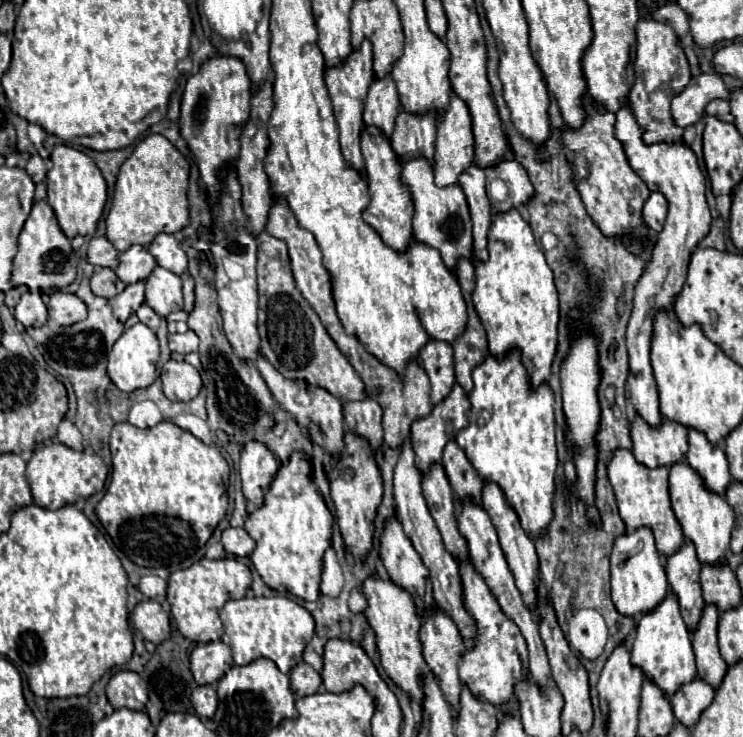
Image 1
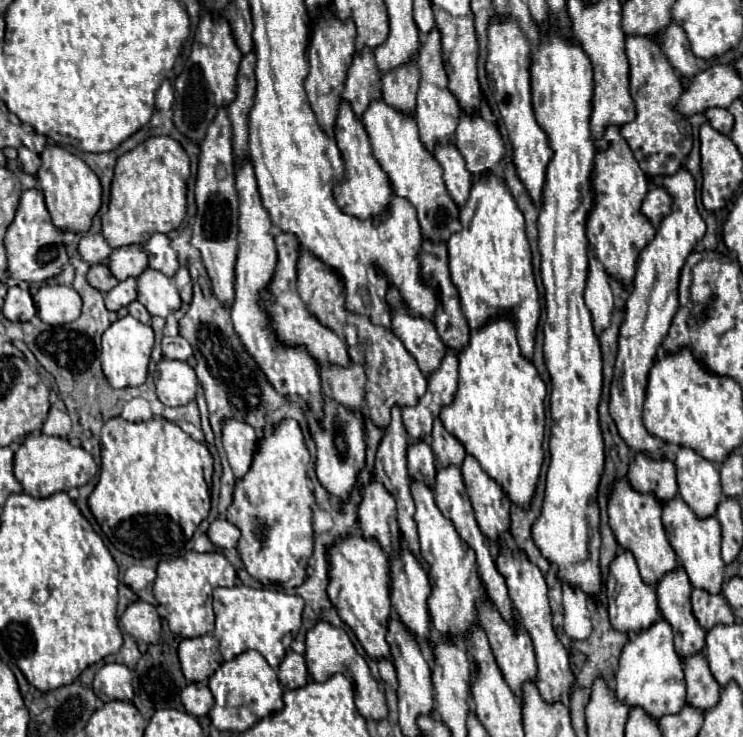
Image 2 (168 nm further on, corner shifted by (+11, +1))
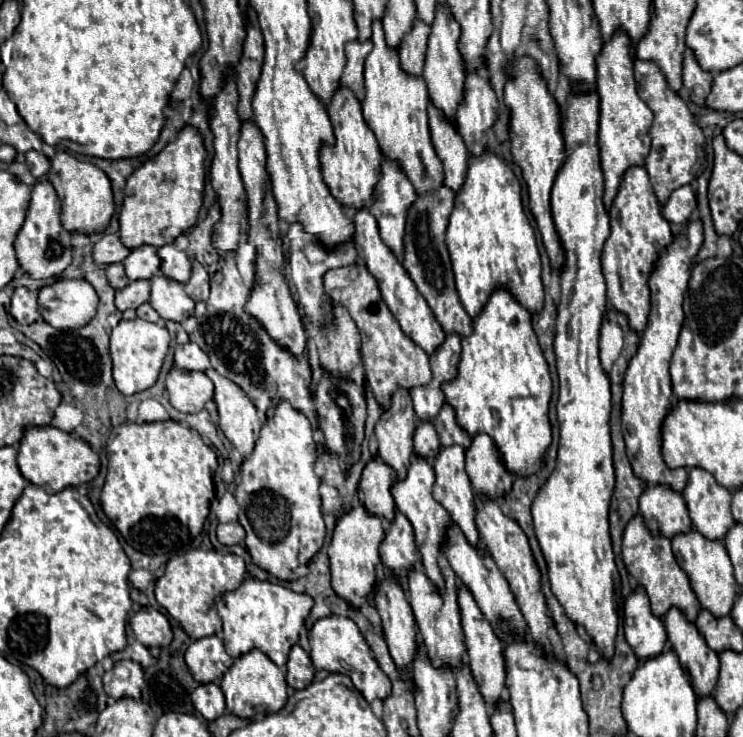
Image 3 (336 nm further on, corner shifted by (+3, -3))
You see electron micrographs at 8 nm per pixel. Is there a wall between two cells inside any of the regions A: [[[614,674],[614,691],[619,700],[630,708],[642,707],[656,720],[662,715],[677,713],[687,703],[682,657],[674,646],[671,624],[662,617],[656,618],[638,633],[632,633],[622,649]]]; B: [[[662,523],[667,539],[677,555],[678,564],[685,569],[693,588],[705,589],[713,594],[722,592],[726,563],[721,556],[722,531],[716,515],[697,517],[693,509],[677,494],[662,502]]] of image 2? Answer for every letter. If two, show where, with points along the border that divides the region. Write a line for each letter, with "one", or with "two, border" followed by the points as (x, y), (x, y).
A: one
B: one

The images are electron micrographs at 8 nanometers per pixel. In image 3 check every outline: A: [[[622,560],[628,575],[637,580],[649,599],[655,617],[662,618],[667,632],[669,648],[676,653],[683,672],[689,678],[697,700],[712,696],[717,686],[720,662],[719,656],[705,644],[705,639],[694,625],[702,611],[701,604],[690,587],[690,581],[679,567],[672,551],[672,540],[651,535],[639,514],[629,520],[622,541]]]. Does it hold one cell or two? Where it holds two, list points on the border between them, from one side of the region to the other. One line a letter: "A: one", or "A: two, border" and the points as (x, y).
A: two, border (663, 618), (675, 606), (693, 624)

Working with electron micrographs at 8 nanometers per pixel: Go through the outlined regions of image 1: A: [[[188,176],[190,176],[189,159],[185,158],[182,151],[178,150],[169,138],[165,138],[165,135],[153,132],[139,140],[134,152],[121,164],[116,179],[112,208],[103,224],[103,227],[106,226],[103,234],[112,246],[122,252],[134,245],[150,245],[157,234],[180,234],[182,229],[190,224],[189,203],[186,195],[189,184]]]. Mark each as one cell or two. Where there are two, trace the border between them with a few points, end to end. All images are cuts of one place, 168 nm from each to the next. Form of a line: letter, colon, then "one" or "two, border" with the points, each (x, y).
A: one

